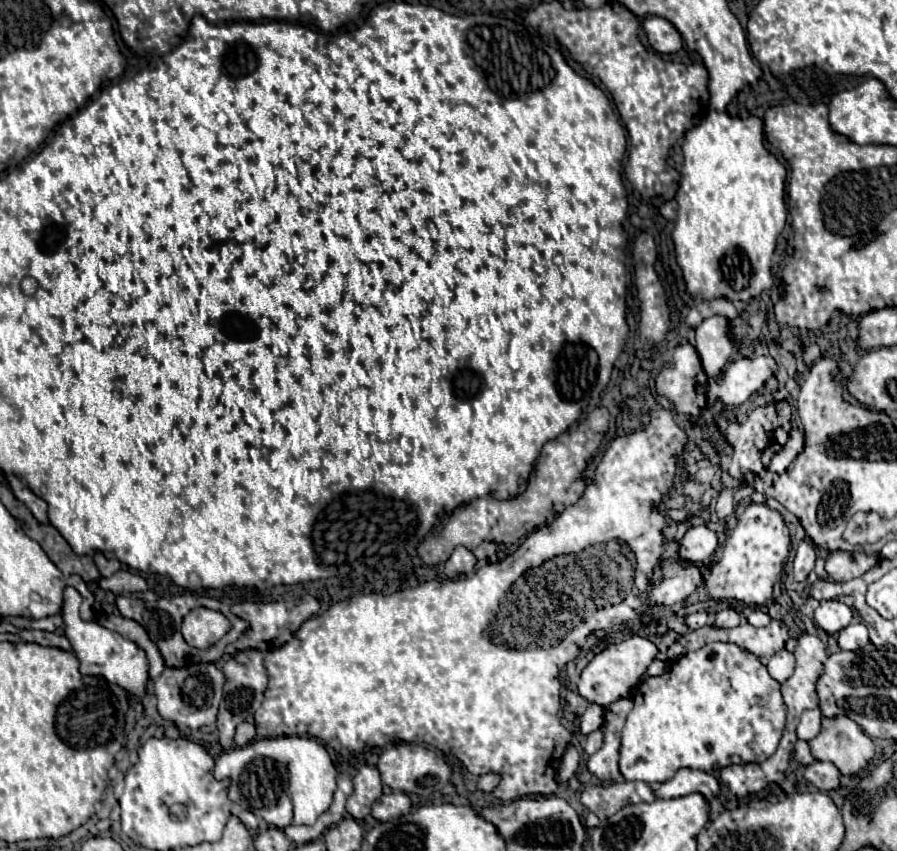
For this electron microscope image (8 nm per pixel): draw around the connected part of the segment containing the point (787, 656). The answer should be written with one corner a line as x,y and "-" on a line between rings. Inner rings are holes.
782,649
782,651
778,651
770,661
768,661
768,673
776,679
776,681
786,681
792,673
794,673
794,665
796,665
796,661
794,661
794,655
790,653
790,651
786,651
786,649

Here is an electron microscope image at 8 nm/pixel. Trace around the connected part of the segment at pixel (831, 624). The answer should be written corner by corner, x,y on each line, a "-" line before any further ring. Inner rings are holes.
822,601
814,611
814,621
828,635
834,635
852,623
852,609
840,601

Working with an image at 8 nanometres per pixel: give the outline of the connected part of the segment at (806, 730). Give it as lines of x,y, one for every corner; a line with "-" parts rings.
820,707
804,711
800,715
800,723
798,723
798,739
810,741
814,735
818,735
820,731
820,721
822,721
822,711

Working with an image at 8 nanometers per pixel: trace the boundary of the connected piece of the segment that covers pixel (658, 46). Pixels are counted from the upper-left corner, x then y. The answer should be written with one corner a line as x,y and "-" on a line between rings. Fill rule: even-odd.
648,17
642,25
644,25
650,47
656,53
670,55
670,53
676,53
682,49
682,37
670,21
666,21
662,17

